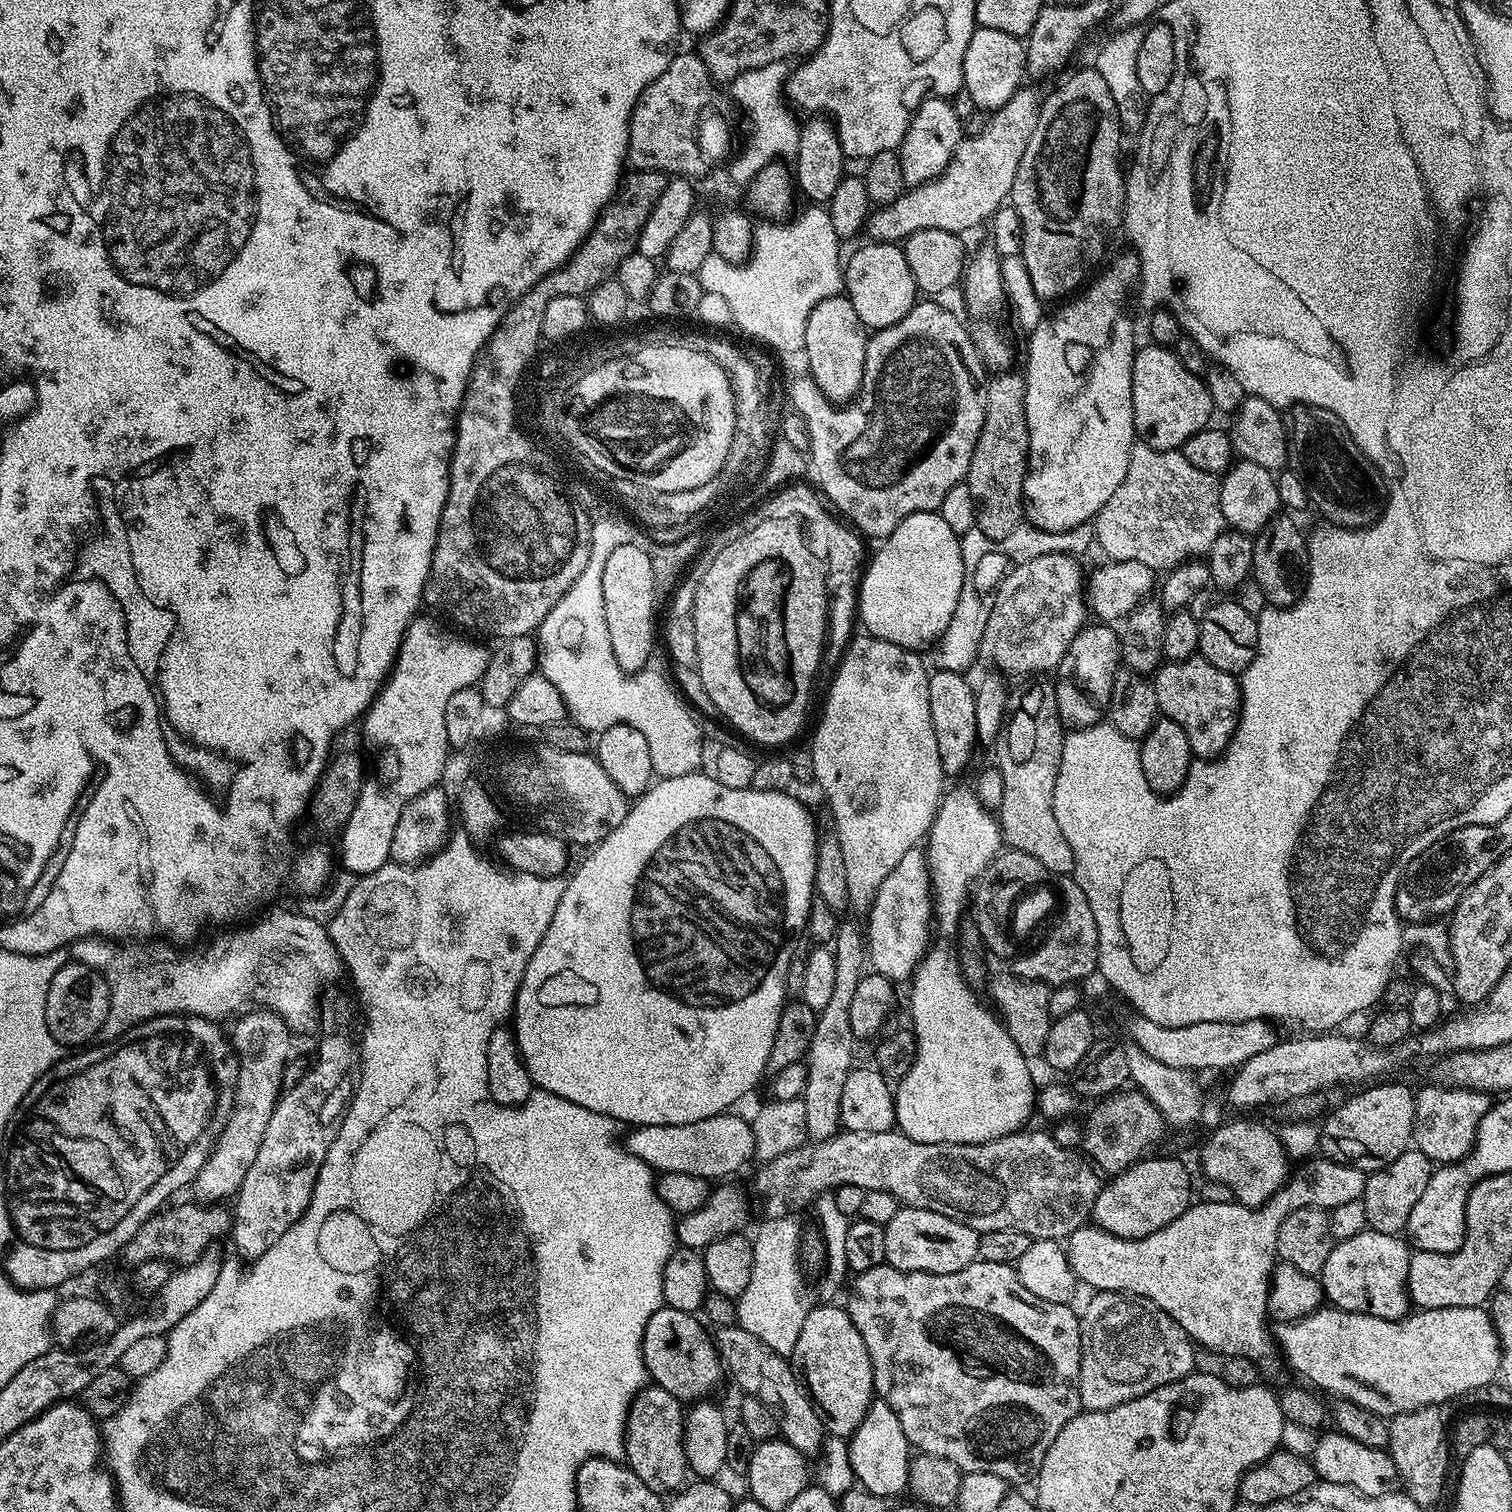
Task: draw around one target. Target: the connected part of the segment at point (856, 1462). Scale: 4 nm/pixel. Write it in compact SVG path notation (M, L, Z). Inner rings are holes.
M879 1398L873 1399L872 1405L868 1408L866 1418L858 1426L858 1430L853 1432L848 1440L848 1454L850 1456L850 1466L856 1475L856 1482L859 1487L874 1493L875 1496L893 1498L900 1491L908 1488L908 1470L910 1467L910 1445L906 1434L902 1434L902 1426L898 1426L898 1414L886 1406L886 1402Z

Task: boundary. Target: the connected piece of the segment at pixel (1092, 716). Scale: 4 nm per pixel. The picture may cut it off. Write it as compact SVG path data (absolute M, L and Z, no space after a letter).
M1104 622L1085 623L1054 672L1058 714L1065 726L1072 730L1089 728L1105 719L1111 702L1111 687L1121 664L1119 631Z

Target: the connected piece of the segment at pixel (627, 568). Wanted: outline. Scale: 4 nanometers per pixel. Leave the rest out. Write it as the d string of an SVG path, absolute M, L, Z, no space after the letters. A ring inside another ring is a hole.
M639 543L622 544L610 553L610 558L606 558L606 570L602 570L602 594L606 630L610 634L610 646L614 646L618 666L629 674L641 671L649 663L648 655L652 652L658 602L653 567L643 546Z

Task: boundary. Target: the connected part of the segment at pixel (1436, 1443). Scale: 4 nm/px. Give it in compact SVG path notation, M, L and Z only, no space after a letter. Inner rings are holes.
M1437 1405L1420 1407L1416 1411L1403 1412L1393 1417L1388 1424L1388 1453L1400 1474L1403 1491L1422 1508L1428 1508L1428 1505L1439 1500L1452 1455L1441 1412Z

